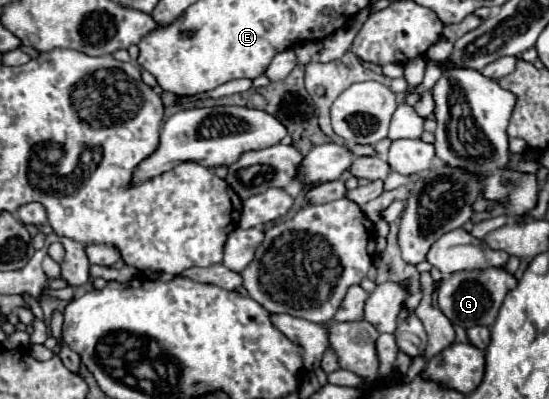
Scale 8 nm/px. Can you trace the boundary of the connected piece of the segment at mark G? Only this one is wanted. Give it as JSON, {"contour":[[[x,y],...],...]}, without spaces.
{"contour":[[[489,267],[489,269],[475,269],[475,271],[459,271],[451,273],[443,279],[437,299],[439,299],[439,311],[453,323],[463,329],[485,325],[491,327],[499,315],[499,307],[505,299],[505,295],[517,285],[517,279],[507,273],[505,267]]]}

